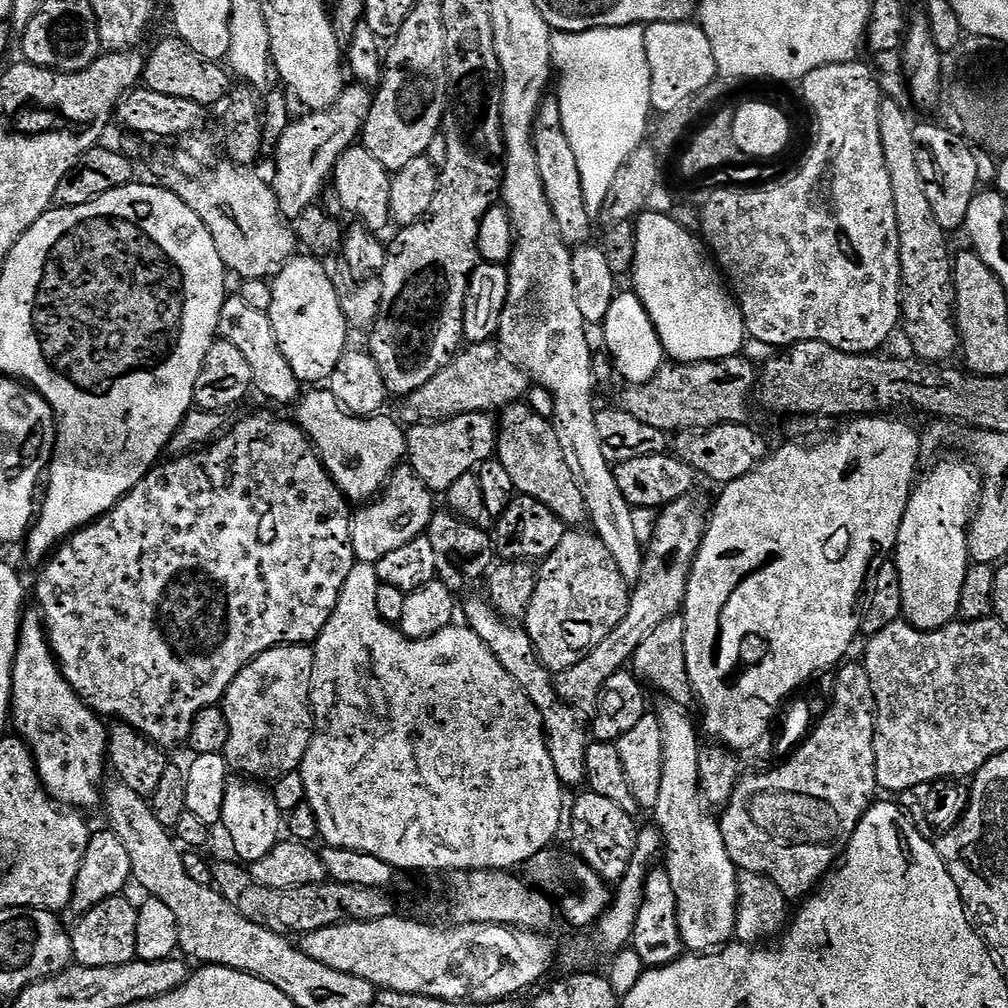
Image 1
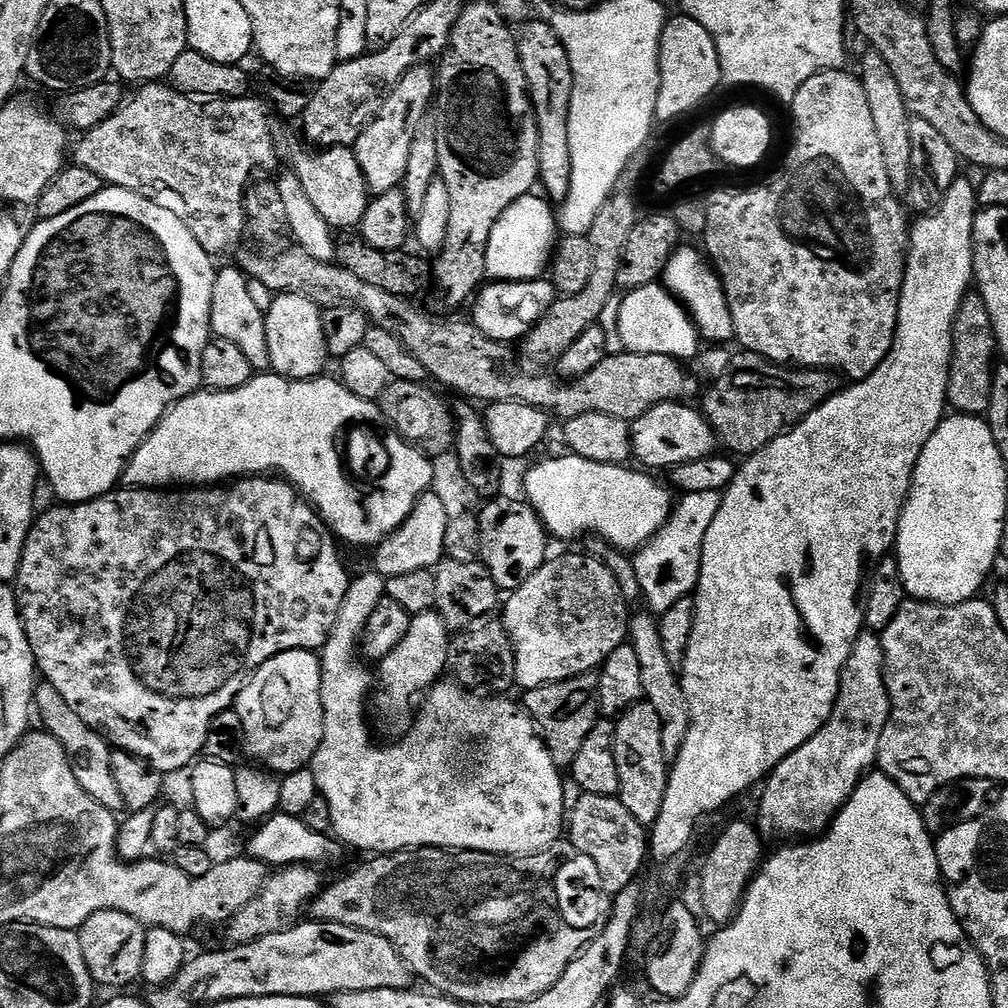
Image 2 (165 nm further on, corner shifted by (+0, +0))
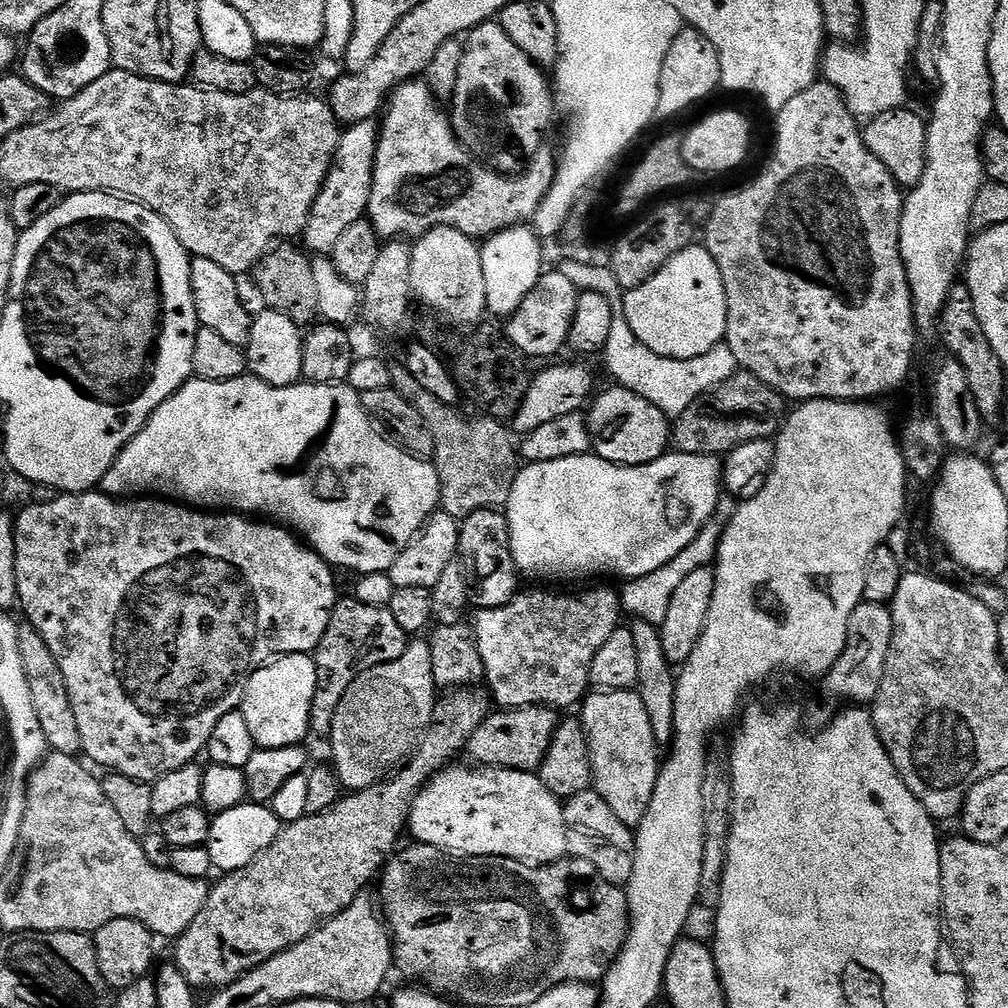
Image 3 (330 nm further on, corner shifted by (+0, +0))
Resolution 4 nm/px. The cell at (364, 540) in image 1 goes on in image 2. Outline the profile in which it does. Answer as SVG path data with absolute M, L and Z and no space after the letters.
M436 490L424 492L418 498L414 510L410 510L406 522L402 522L402 526L398 526L398 530L394 530L394 534L390 534L381 544L375 545L376 557L373 558L371 567L379 576L385 578L398 578L398 574L414 574L414 570L435 569L436 565L445 559L444 547L449 515L450 509L448 509L447 502L436 493Z

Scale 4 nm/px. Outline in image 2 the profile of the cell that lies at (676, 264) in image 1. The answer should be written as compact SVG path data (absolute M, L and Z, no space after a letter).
M681 246L673 252L664 267L662 283L687 308L701 337L713 345L724 346L729 343L727 340L731 341L734 337L734 318L730 318L724 284L706 259L705 253L699 247L696 248Z

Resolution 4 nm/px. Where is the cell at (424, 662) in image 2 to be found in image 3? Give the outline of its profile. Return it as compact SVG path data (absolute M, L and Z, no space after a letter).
M416 638L402 658L366 670L338 702L332 723L332 760L336 776L345 789L360 792L391 777L408 763L424 737L436 709L438 689L430 662L430 643Z

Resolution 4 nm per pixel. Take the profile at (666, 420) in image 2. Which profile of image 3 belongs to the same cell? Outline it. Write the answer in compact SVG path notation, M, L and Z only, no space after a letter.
M619 386L611 387L601 396L599 393L586 412L588 434L592 439L591 451L594 455L611 464L621 464L627 468L649 464L665 455L672 439L669 417L656 406L650 406L646 398Z

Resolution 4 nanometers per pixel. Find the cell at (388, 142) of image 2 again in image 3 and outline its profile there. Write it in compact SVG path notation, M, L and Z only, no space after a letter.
M375 119L349 124L341 131L328 176L324 179L302 233L303 247L309 253L316 252L312 254L320 258L327 257L334 246L338 246L338 238L342 238L345 230L354 226L354 222L365 219L372 189L377 135L378 124Z

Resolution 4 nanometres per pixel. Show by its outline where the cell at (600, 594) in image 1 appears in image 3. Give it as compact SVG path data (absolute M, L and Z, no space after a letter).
M592 588L589 592L524 592L521 591L506 606L481 608L470 620L470 627L482 658L484 680L495 707L575 709L583 701L590 685L590 662L594 654L614 630L621 627L620 593L612 588Z

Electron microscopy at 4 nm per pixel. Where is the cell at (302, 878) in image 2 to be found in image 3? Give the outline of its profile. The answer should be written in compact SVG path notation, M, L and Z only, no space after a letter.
M469 686L445 691L436 701L436 709L430 726L424 731L424 737L416 745L408 763L395 775L383 783L345 795L322 814L304 815L292 824L284 824L278 838L274 838L271 846L262 850L262 854L258 854L254 862L250 862L240 872L221 875L221 880L211 885L208 901L206 906L202 906L198 918L194 918L188 929L174 940L174 962L178 970L182 970L192 989L219 990L233 984L245 972L265 964L282 950L293 948L315 928L342 914L346 906L353 904L365 891L364 887L381 875L384 865L397 851L396 843L399 842L400 835L405 835L408 811L416 796L443 768L455 761L452 759L459 752L461 755L467 749L468 739L474 734L474 730L478 730L478 726L482 726L493 708L494 701L483 687Z

